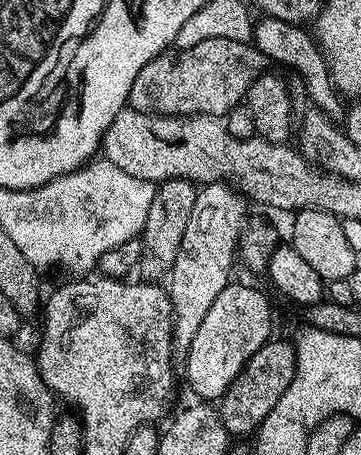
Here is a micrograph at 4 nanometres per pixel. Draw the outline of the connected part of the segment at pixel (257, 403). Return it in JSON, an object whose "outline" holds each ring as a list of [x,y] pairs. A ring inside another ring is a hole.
{"outline":[[[272,339],[261,346],[245,363],[245,367],[233,379],[233,383],[223,392],[223,396],[218,398],[217,408],[221,423],[225,423],[225,431],[232,438],[243,437],[246,433],[254,434],[258,430],[259,424],[281,403],[281,395],[285,395],[285,390],[289,388],[289,383],[293,383],[295,374],[295,347],[290,340],[278,341]]]}

